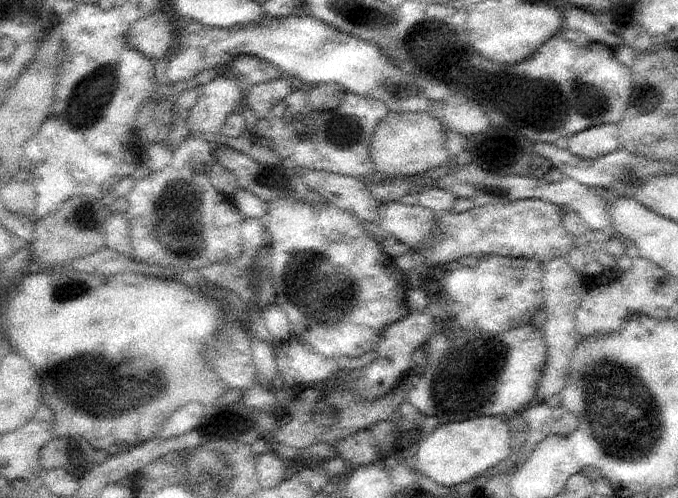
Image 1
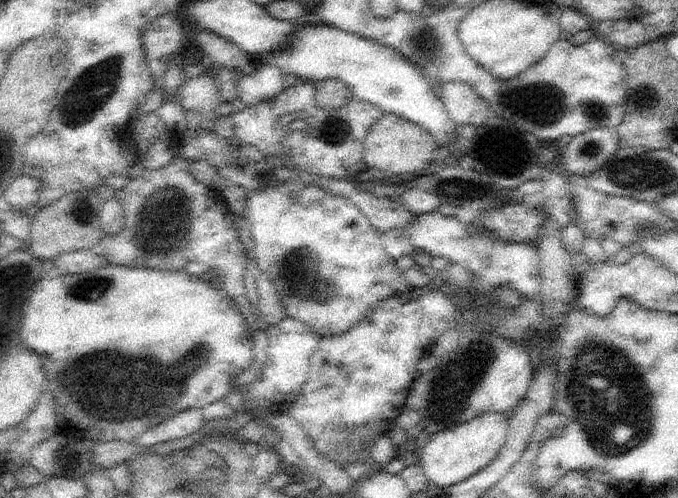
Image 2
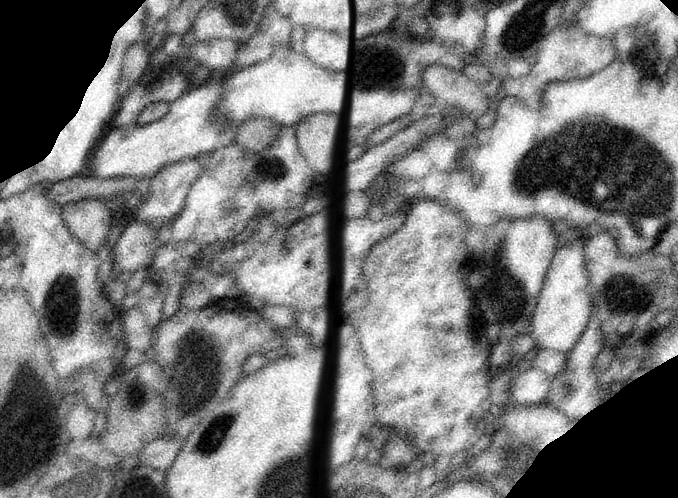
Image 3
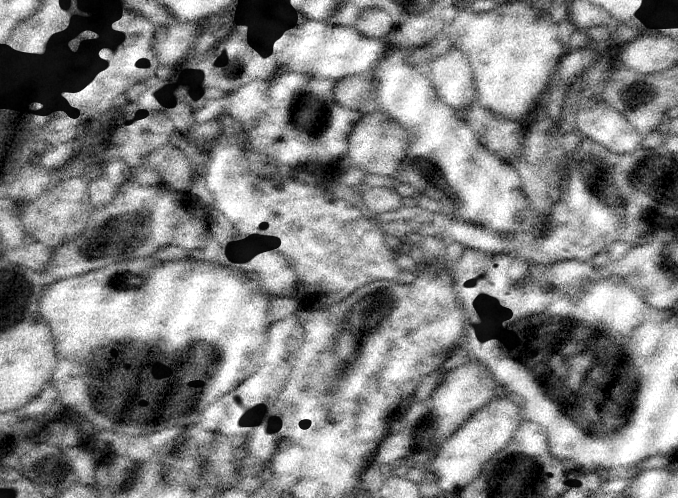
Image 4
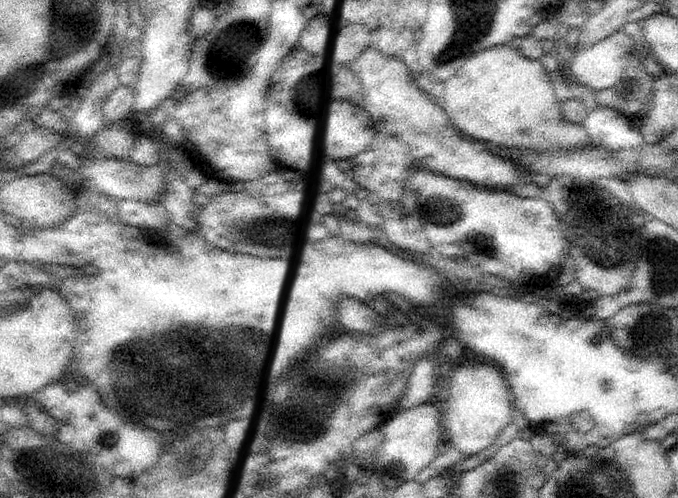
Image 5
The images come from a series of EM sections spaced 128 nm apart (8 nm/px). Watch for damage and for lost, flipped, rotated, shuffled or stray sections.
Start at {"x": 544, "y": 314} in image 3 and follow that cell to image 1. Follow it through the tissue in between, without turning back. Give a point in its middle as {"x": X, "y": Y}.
{"x": 459, "y": 451}

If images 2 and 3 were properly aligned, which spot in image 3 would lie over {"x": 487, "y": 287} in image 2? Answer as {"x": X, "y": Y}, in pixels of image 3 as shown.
{"x": 459, "y": 175}

